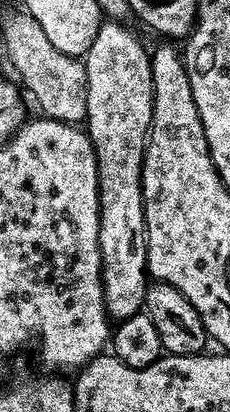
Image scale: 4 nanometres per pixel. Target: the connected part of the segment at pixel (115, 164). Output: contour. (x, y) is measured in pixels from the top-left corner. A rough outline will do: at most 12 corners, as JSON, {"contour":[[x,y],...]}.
{"contour":[[111,18],[87,56],[109,317],[150,283],[142,162],[149,49]]}

